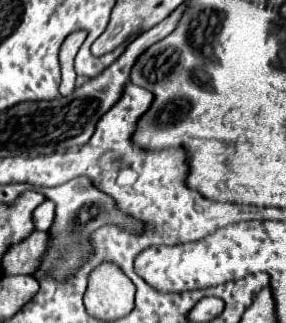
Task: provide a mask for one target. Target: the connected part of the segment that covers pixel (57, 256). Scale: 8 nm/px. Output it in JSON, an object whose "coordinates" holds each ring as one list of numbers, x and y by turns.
{"coordinates":[[87,177,74,178,57,188,41,188,40,192,51,199,56,208,53,227,49,227,47,231,47,251,41,257,41,263,33,277,41,281,47,275,55,281,65,281,89,259,89,237,93,235,93,231,107,223,127,223,127,217,119,213,115,209,115,203,109,201,109,197,97,187,93,187]]}

